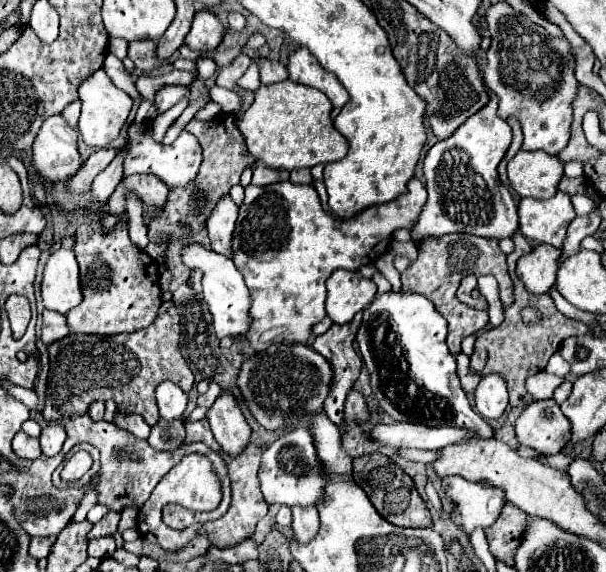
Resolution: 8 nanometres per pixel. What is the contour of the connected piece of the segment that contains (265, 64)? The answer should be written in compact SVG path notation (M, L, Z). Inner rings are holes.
M253 56L253 62L259 64L259 74L261 74L261 84L273 84L273 82L283 82L287 80L289 72L287 66L281 62L273 62L269 58Z

